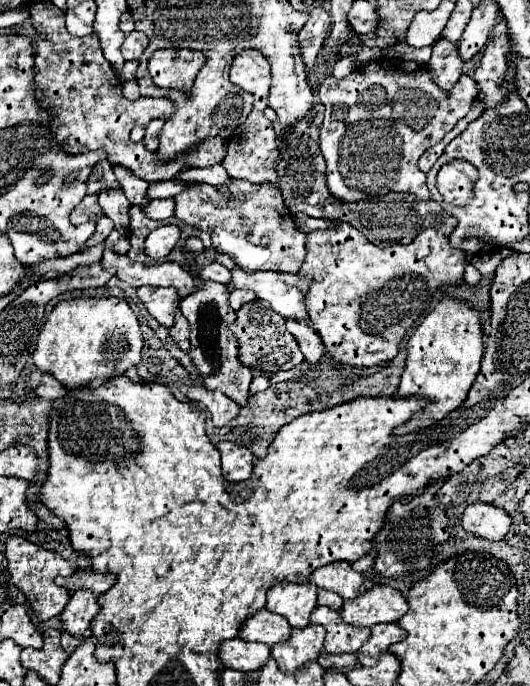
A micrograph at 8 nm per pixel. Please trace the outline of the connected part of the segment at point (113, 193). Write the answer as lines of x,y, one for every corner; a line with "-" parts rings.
106,190
102,194
98,194
100,206
104,208
104,214
114,222
114,230
118,230
120,234
124,234
128,230
128,210
130,204
124,196
122,190

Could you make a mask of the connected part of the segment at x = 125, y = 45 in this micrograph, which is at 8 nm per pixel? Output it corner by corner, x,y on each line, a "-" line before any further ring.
130,32
124,36
122,42
122,56
124,60
138,60
148,46
148,38
142,32

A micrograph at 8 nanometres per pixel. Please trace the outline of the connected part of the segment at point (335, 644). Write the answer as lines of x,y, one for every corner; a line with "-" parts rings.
316,606
310,616
312,624
322,624
326,628
324,650
330,654
358,652
358,648
370,638
370,628
354,628
346,624
340,612
330,610
328,606

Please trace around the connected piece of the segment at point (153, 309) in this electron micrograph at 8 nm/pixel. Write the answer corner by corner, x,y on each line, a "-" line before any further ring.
142,286
138,288
138,298
148,308
148,312
166,328
174,326
174,316
180,308
180,294
176,288
156,288
156,286

